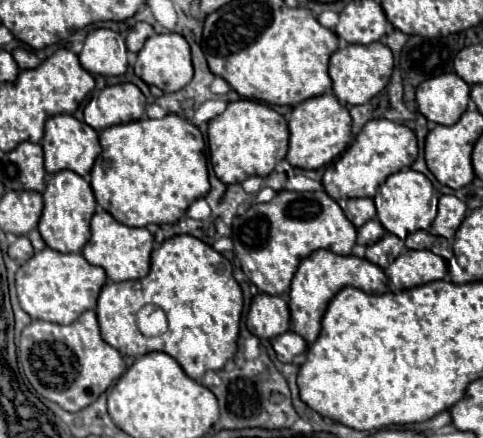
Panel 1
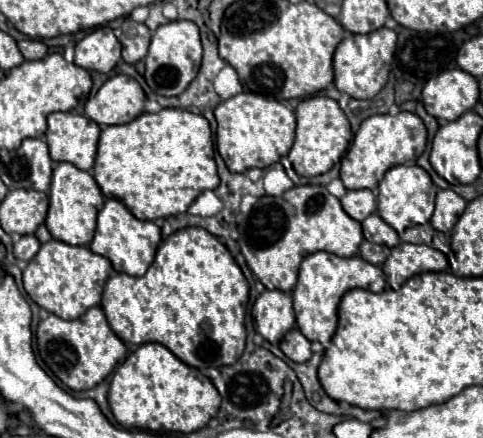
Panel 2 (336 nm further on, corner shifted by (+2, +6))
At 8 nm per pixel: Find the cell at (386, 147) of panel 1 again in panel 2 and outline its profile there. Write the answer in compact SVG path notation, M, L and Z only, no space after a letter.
M399 112L395 116L391 114L369 116L367 120L361 122L353 138L353 144L349 146L347 154L341 158L339 178L343 186L349 190L359 190L359 188L375 190L389 168L397 164L415 162L423 154L425 144L427 144L427 130L423 126L423 120L417 114Z

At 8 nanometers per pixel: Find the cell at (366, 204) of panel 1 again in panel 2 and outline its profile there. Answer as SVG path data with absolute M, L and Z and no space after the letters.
M347 190L341 198L343 210L357 222L375 212L375 194L371 190Z

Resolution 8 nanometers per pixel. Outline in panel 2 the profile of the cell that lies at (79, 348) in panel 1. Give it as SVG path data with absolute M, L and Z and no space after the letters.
M99 306L89 308L77 320L63 320L55 314L49 314L37 326L37 348L39 348L41 360L47 364L47 368L65 386L69 386L71 390L77 390L77 392L97 386L127 356L127 348L125 348L123 340L117 338L115 332L109 328L105 314Z

